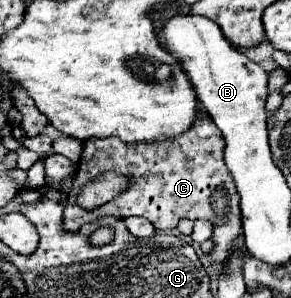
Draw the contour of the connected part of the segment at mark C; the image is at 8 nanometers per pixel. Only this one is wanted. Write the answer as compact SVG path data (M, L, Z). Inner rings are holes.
M199 111L195 127L189 133L181 135L177 143L161 143L161 145L143 145L143 143L121 143L119 139L87 139L83 147L83 155L79 161L77 177L73 189L69 191L69 203L63 213L63 227L69 223L69 229L95 221L101 215L115 217L131 217L141 215L149 219L157 230L167 231L177 227L183 219L209 221L213 225L213 251L207 253L211 261L211 269L223 277L229 257L233 249L241 245L241 213L239 199L233 187L233 179L229 179L229 171L223 161L221 131L213 127L213 121ZM105 173L119 173L129 179L125 193L117 195L107 205L85 211L77 205L77 195L87 181L99 179Z

